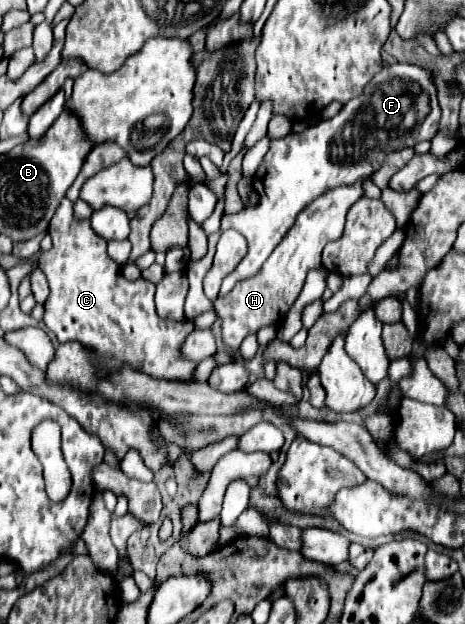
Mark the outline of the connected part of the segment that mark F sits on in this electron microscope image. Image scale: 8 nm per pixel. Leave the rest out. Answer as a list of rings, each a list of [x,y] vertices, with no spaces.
[[[389,64],[367,84],[361,96],[343,104],[337,116],[321,120],[319,124],[305,128],[301,134],[289,132],[283,138],[271,140],[271,148],[253,178],[259,202],[255,206],[245,206],[237,214],[223,214],[221,230],[209,236],[207,254],[201,260],[187,262],[185,274],[189,278],[189,294],[185,302],[185,318],[191,320],[213,310],[213,302],[203,292],[203,278],[213,262],[215,246],[223,230],[233,228],[241,232],[247,240],[249,252],[237,268],[225,276],[219,292],[221,298],[227,296],[237,282],[259,272],[307,204],[323,196],[333,186],[351,186],[361,178],[373,176],[389,152],[415,146],[421,140],[431,140],[439,130],[439,120],[441,108],[431,74],[411,64]]]

